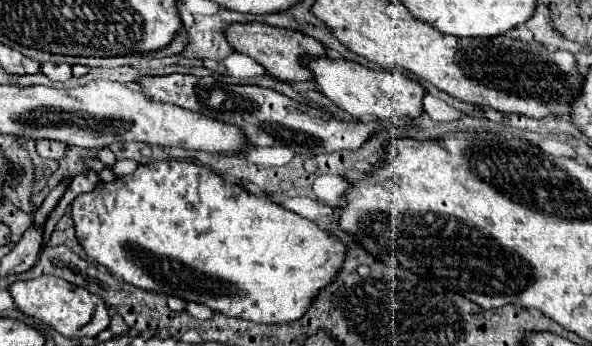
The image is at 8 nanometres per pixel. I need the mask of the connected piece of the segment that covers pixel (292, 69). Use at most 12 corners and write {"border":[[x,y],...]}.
{"border":[[262,22],[228,24],[228,44],[282,82],[310,80],[300,54],[324,46]]}

